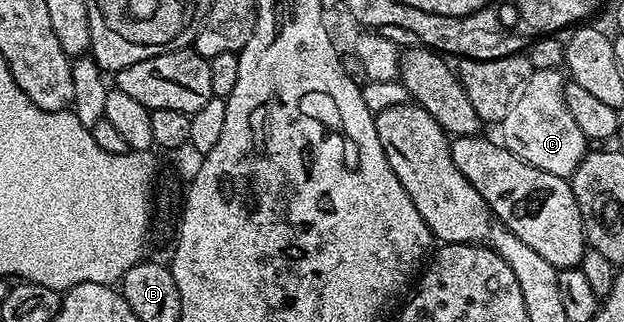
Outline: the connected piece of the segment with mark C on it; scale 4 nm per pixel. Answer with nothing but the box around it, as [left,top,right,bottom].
[500,70,588,179]

